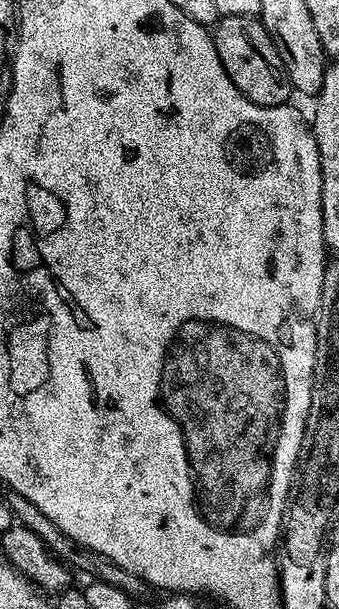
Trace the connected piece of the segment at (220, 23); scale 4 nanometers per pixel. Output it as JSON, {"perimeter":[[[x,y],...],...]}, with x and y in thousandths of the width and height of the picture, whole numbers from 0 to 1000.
{"perimeter":[[[652,28],[619,51],[631,80],[643,80],[643,100],[667,113],[667,126],[702,140],[702,146],[737,166],[776,176],[835,176],[864,161],[861,135],[850,130],[832,94],[758,28]]]}

